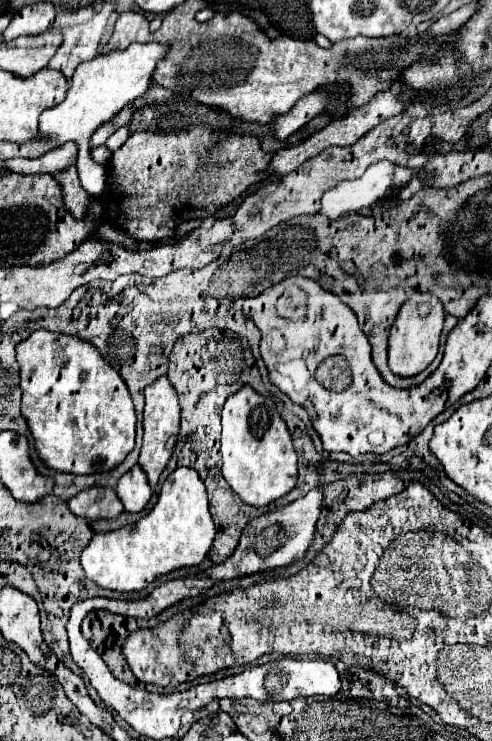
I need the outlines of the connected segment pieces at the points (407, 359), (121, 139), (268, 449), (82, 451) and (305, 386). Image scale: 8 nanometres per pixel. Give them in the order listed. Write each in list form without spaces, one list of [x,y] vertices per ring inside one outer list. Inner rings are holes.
[[[414,292],[408,302],[402,304],[396,320],[392,322],[388,336],[388,364],[396,376],[414,376],[422,372],[436,356],[440,332],[444,324],[442,302],[430,292]]]
[[[122,126],[106,140],[106,148],[110,148],[110,152],[116,152],[126,140],[128,140],[128,126]]]
[[[250,386],[240,388],[236,394],[230,394],[222,408],[222,474],[230,488],[250,506],[266,506],[272,500],[288,494],[298,476],[296,468],[296,452],[292,448],[292,436],[286,428],[286,422],[280,418],[276,404],[260,394],[256,394]]]
[[[36,330],[16,346],[20,364],[22,416],[28,420],[40,458],[58,472],[92,474],[106,472],[118,466],[134,448],[136,414],[128,388],[120,374],[104,362],[100,352],[76,336],[60,336],[54,332]]]
[[[302,276],[284,278],[282,282],[264,290],[262,294],[254,298],[246,298],[242,312],[250,316],[254,324],[260,328],[262,340],[266,338],[266,332],[270,332],[272,328],[282,332],[286,340],[284,352],[266,356],[266,342],[260,342],[260,354],[266,362],[270,382],[278,386],[286,396],[290,396],[294,404],[300,404],[308,412],[314,430],[322,438],[324,450],[326,452],[346,452],[350,456],[364,454],[364,412],[368,412],[368,408],[364,408],[364,400],[368,400],[372,392],[392,392],[392,386],[382,380],[380,372],[372,364],[370,342],[364,336],[364,332],[360,330],[356,322],[356,314],[340,298],[324,290],[318,282],[310,278],[302,278]],[[294,284],[300,290],[304,290],[304,298],[308,302],[304,316],[298,318],[296,322],[292,322],[290,318],[282,318],[276,310],[276,300],[286,292],[288,286],[294,286]],[[330,354],[342,354],[350,364],[352,382],[344,392],[326,390],[314,378],[316,366]],[[316,414],[318,414],[318,422],[316,422]]]

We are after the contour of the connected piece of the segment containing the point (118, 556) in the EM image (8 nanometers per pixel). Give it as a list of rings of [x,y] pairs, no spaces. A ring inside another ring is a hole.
[[[176,468],[164,482],[156,506],[138,522],[120,530],[98,532],[80,554],[86,578],[118,592],[144,590],[160,574],[200,564],[214,540],[214,522],[208,512],[206,488],[194,468]]]

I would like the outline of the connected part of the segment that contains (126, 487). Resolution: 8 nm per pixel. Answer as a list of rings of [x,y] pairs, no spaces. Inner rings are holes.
[[[138,464],[132,466],[132,470],[118,480],[116,494],[122,500],[126,512],[140,512],[148,504],[152,488],[144,476],[144,470]]]

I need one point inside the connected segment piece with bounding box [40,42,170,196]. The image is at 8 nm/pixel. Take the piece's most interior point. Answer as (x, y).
(100, 88)

